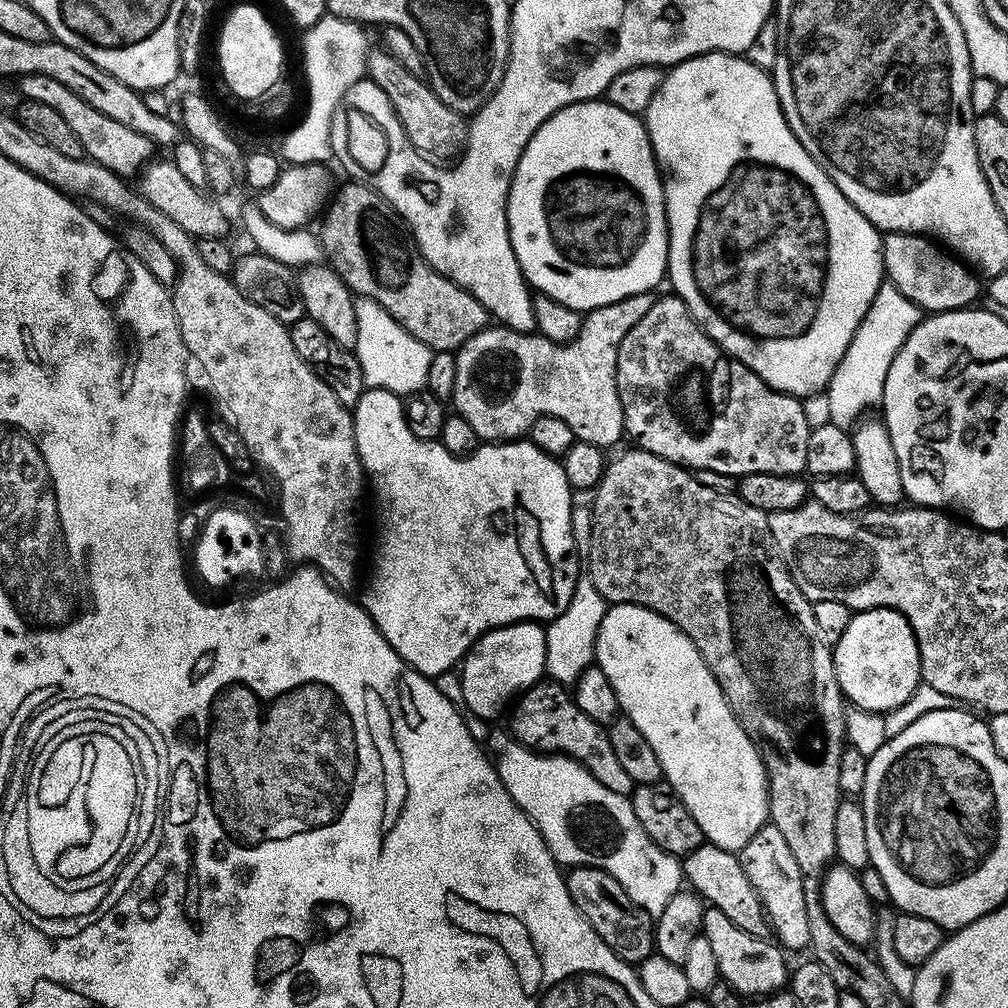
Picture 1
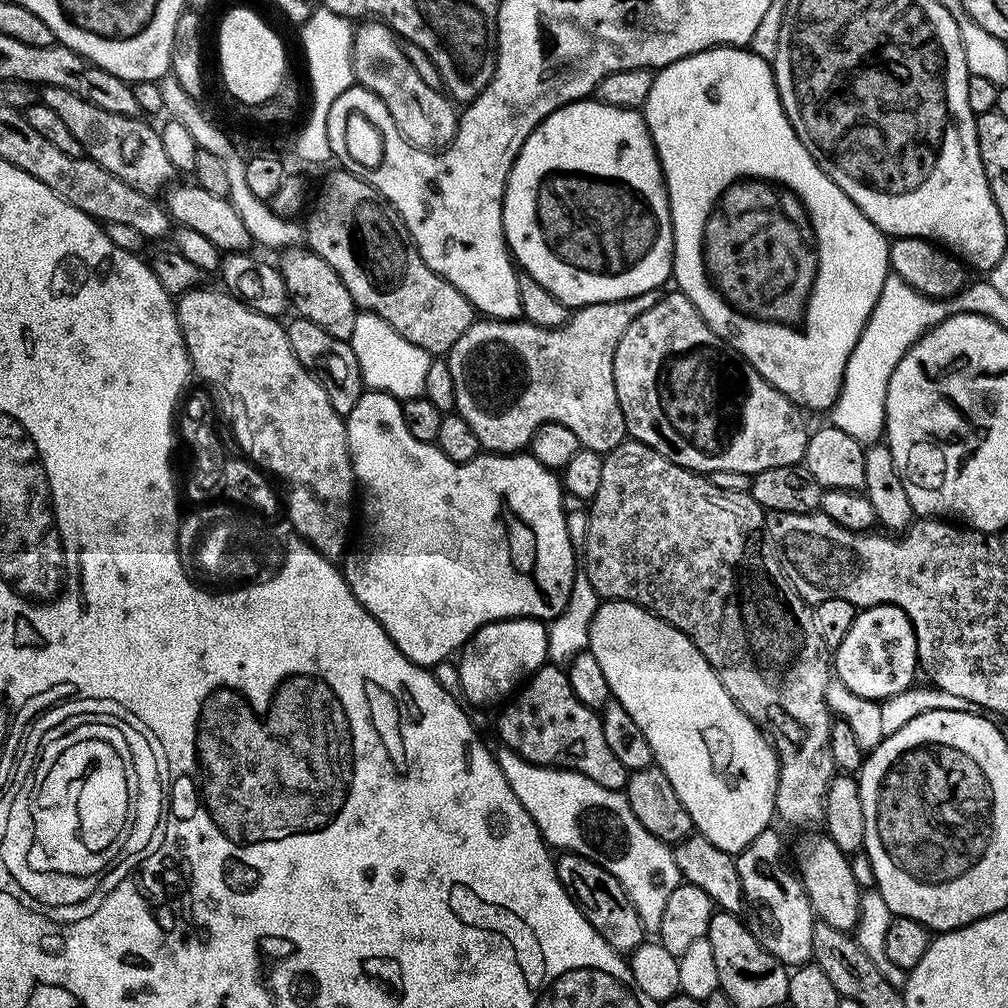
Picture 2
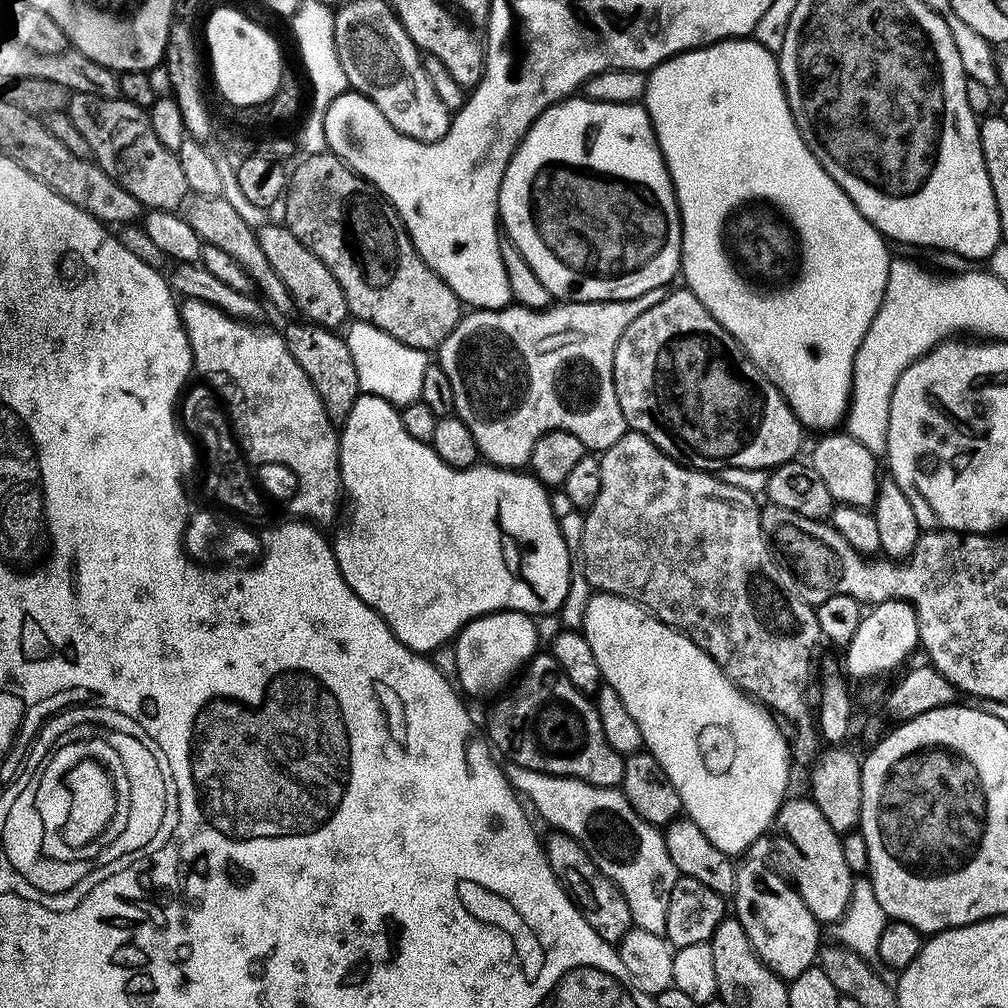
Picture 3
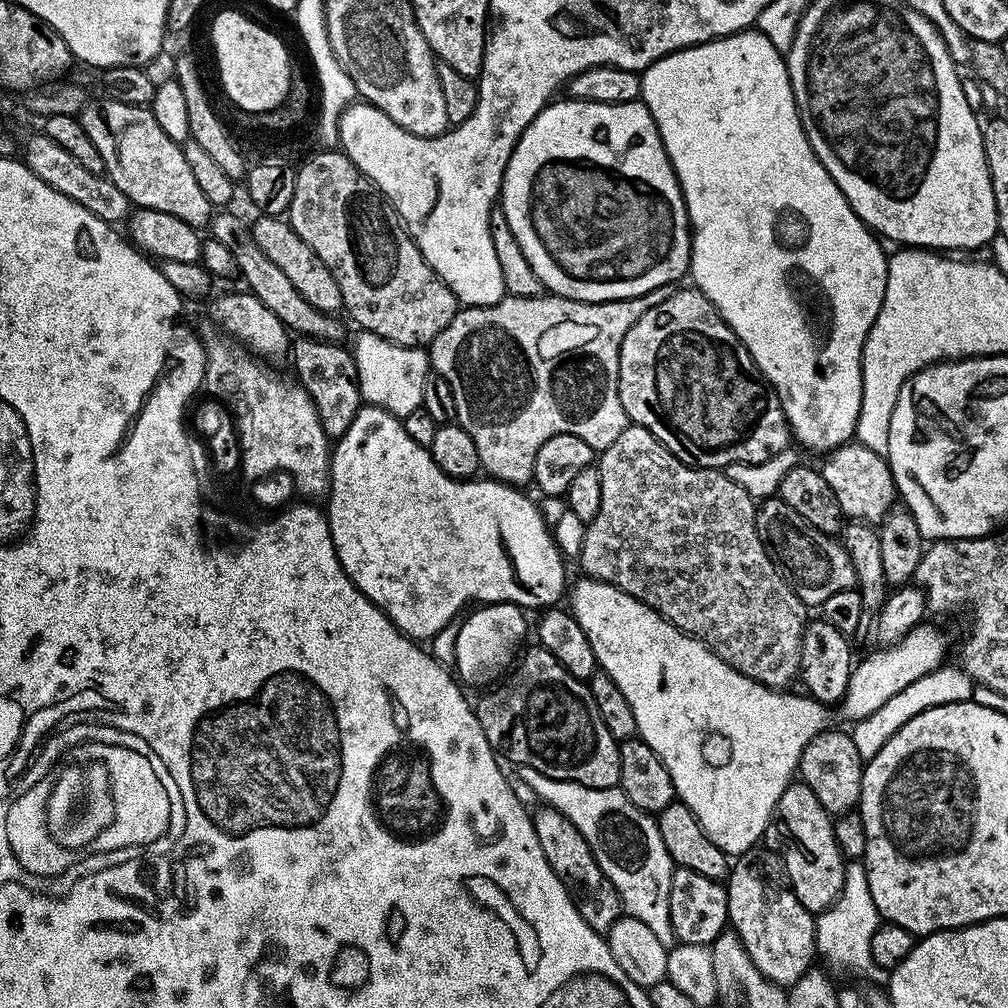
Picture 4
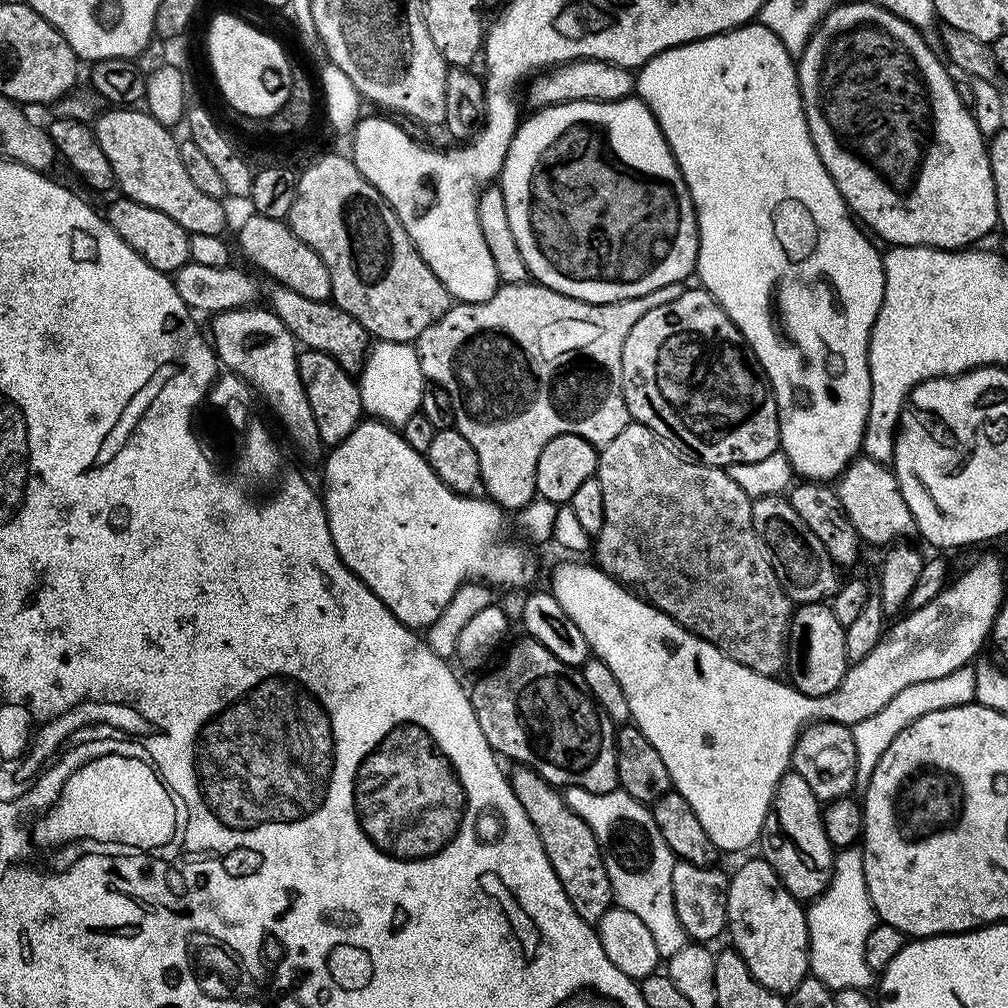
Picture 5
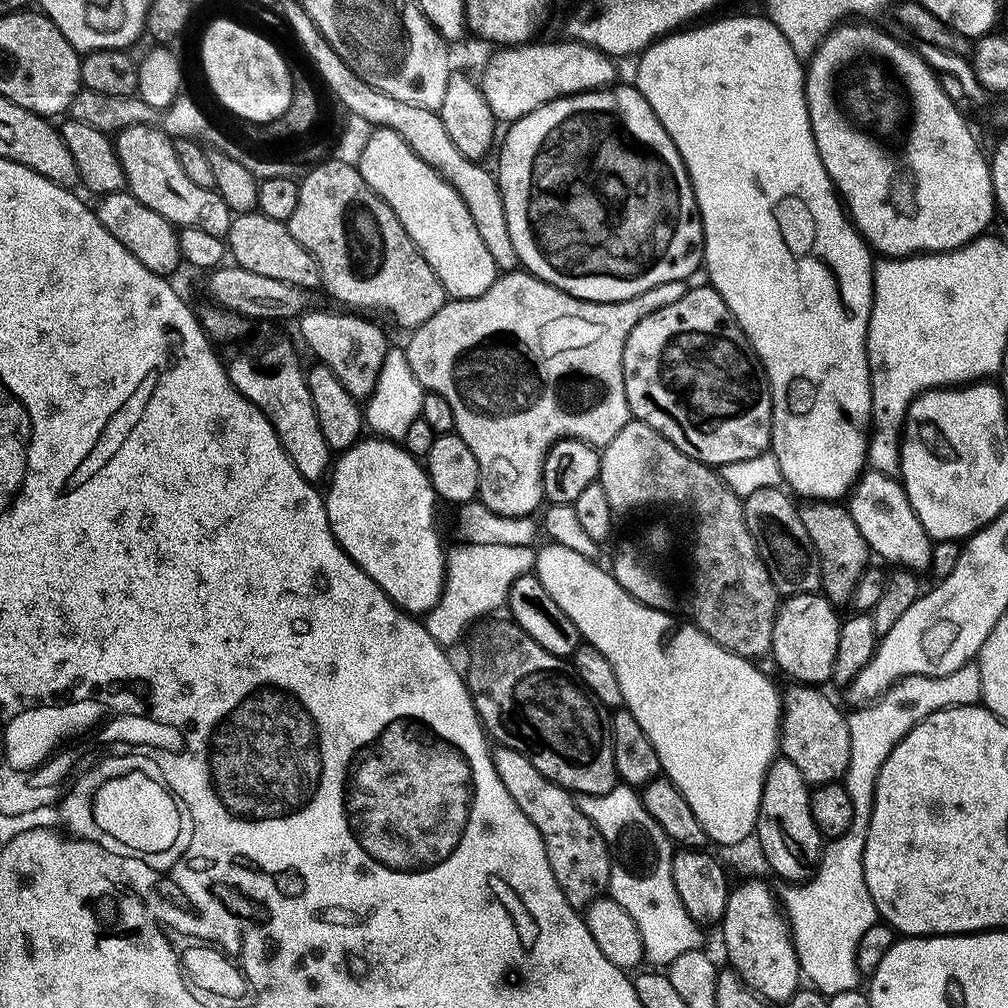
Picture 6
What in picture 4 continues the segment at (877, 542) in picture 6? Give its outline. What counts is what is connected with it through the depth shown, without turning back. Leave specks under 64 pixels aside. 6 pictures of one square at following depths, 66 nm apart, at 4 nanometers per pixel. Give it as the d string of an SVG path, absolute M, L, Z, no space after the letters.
M849 442L827 453L823 460L825 462L820 471L829 483L830 490L834 490L834 498L838 498L838 506L845 517L852 522L873 526L883 524L889 512L893 511L895 504L892 503L898 500L896 483L887 459L874 454L874 450L866 450L866 446Z

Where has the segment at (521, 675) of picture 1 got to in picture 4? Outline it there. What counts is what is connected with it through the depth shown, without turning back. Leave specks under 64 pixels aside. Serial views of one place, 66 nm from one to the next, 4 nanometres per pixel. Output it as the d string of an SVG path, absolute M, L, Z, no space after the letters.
M485 604L475 610L477 612L469 611L459 621L460 629L458 630L454 672L465 685L467 685L466 683L473 684L474 687L483 689L485 686L499 681L509 671L510 665L517 655L516 647L523 642L524 635L530 632L530 624L528 628L528 620L524 617L527 616L525 609L516 604Z

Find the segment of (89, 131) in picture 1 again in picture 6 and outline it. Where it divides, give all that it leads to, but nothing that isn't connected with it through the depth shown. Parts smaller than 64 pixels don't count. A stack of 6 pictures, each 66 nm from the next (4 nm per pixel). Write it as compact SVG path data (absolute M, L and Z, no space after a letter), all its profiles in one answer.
M155 123L126 126L115 133L114 143L118 162L122 162L124 182L127 191L131 192L142 206L150 206L162 218L176 225L177 229L196 227L205 234L227 237L230 222L234 213L226 202L216 193L215 188L197 186L182 170L178 154L174 154L174 140Z

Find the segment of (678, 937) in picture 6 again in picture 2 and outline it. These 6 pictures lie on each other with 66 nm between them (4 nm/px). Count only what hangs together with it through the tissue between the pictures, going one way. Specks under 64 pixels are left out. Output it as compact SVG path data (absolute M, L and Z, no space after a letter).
M505 747L499 751L495 758L502 774L506 774L506 782L510 782L510 790L518 794L518 802L522 802L526 814L534 818L545 841L553 849L590 858L614 874L638 910L645 929L659 929L666 901L682 883L680 871L672 857L672 848L654 838L654 834L634 818L634 810L630 810L623 791L606 790L606 786L598 786L598 782L565 768L532 764Z

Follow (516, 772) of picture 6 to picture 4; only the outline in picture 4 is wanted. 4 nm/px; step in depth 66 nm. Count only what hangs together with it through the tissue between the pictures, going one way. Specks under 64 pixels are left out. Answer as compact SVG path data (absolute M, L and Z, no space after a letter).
M540 806L532 816L534 834L538 834L538 842L542 845L542 854L546 854L546 862L550 862L550 870L558 874L562 886L574 902L578 914L582 914L582 922L590 926L590 930L606 934L622 915L622 905L618 890L606 878L606 874L598 866L586 838L578 834L578 826L558 810Z

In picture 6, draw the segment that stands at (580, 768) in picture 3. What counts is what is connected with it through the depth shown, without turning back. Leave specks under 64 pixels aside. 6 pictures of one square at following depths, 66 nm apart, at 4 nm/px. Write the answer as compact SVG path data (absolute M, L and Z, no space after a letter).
M511 619L496 620L485 626L484 633L472 648L468 672L466 668L466 683L485 733L499 747L518 750L518 754L534 762L542 775L573 794L601 796L617 787L612 725L604 705L595 700L565 657L542 650L542 646L538 646L538 642L534 642L534 638L530 638L530 634L523 632Z

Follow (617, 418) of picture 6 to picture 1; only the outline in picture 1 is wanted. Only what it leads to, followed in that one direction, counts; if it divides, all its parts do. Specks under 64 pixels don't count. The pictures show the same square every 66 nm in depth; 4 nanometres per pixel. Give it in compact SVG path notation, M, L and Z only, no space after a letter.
M655 291L643 292L642 294L630 294L630 298L622 298L618 302L610 302L601 308L593 308L591 312L584 316L584 321L578 330L578 334L569 344L550 342L550 338L545 336L533 334L532 332L516 332L513 328L505 328L503 326L484 328L478 334L474 334L474 338L467 340L461 348L455 351L458 371L456 381L454 382L454 394L451 399L451 403L453 405L456 404L455 411L462 418L466 418L466 422L470 422L470 426L474 426L474 434L478 434L481 441L484 442L503 442L527 437L530 426L534 426L534 422L539 416L553 416L554 418L562 418L562 422L566 422L566 426L570 426L570 430L574 430L577 440L590 442L594 446L605 450L611 449L611 444L618 443L620 436L622 440L622 437L625 435L622 402L618 398L618 382L616 381L618 346L622 346L622 338L626 338L626 334L630 334L630 330L634 330L634 326L638 326L638 322L642 322L642 318L649 312L650 306L654 306L656 299L658 299L658 296Z

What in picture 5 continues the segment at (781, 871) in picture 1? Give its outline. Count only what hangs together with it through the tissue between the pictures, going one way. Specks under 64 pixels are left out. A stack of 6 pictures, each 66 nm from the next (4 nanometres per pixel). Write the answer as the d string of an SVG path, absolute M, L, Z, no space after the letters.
M748 860L728 881L728 926L731 947L746 962L750 974L766 990L788 997L810 975L806 908L786 890L767 860Z

